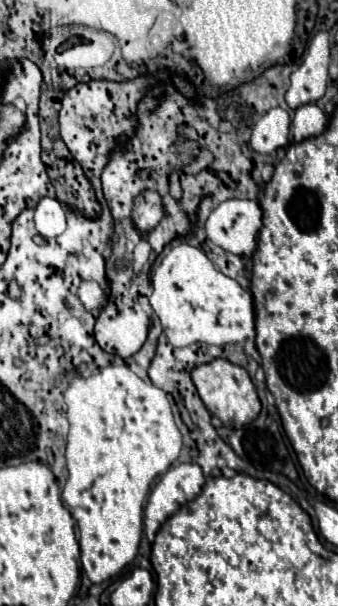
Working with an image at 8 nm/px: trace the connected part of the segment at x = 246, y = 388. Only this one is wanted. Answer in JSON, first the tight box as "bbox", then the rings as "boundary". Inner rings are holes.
{"bbox":[191,358,261,428],"boundary":[[[215,358],[207,364],[193,368],[191,378],[193,378],[193,384],[195,384],[205,408],[211,412],[211,416],[217,416],[229,428],[241,428],[243,424],[249,424],[251,420],[255,420],[255,416],[261,410],[261,402],[257,398],[255,386],[249,378],[247,370],[229,362],[227,358]]]}

